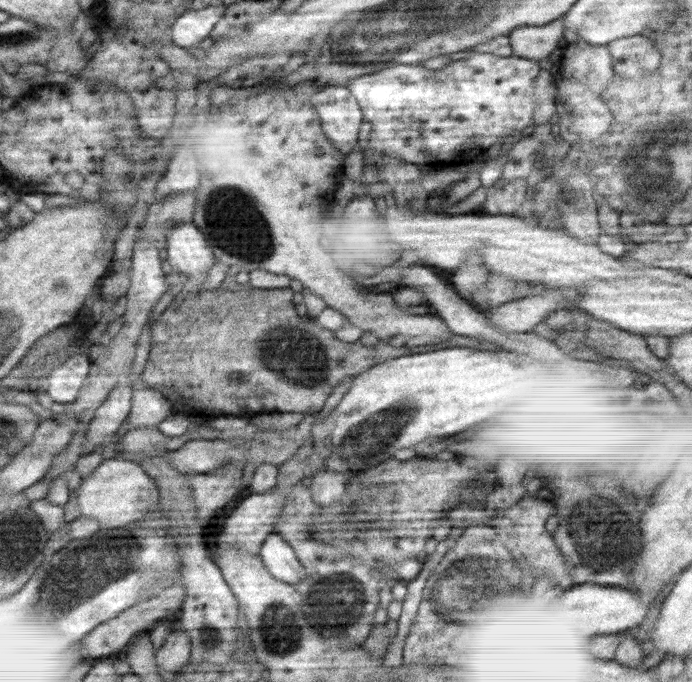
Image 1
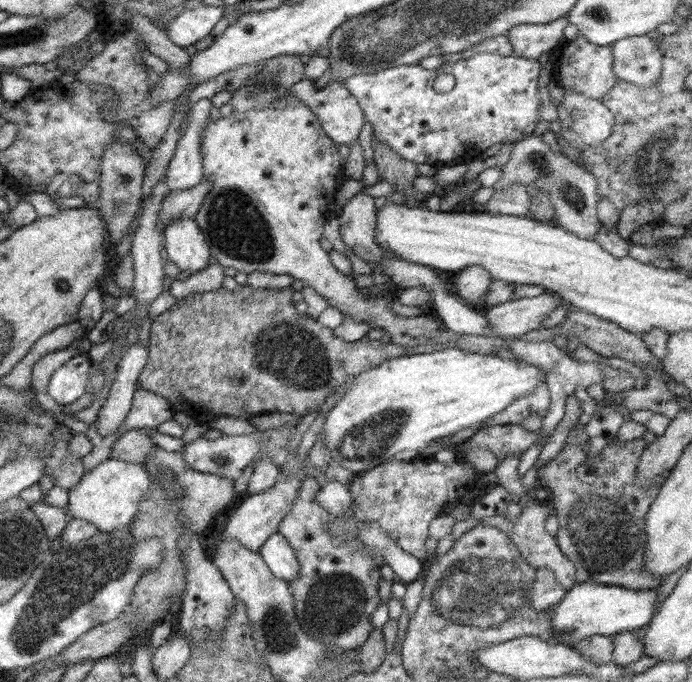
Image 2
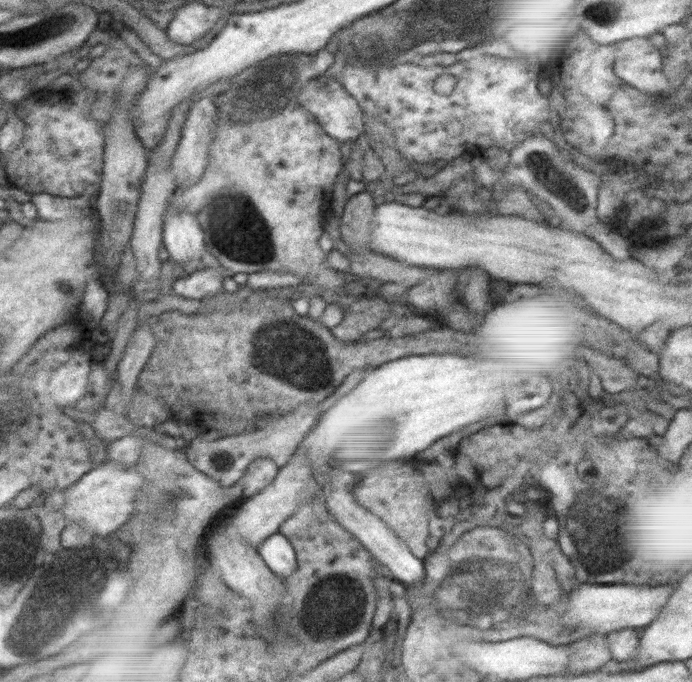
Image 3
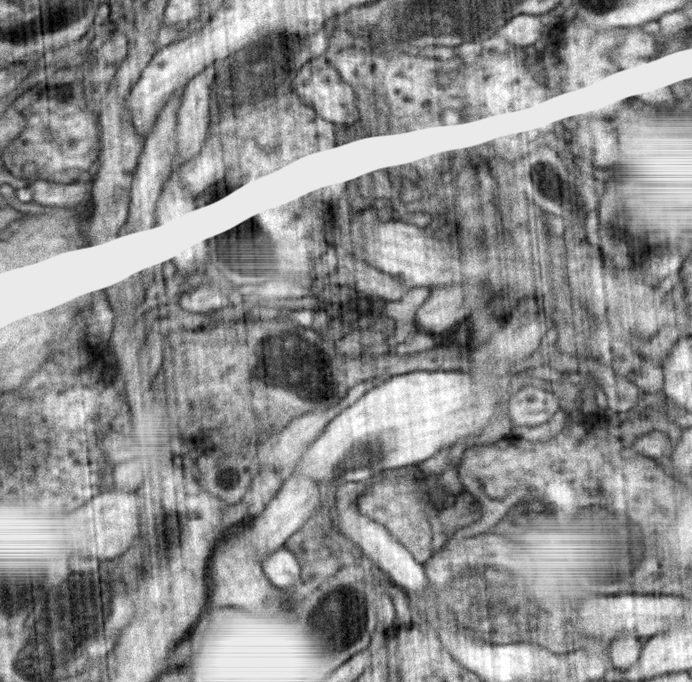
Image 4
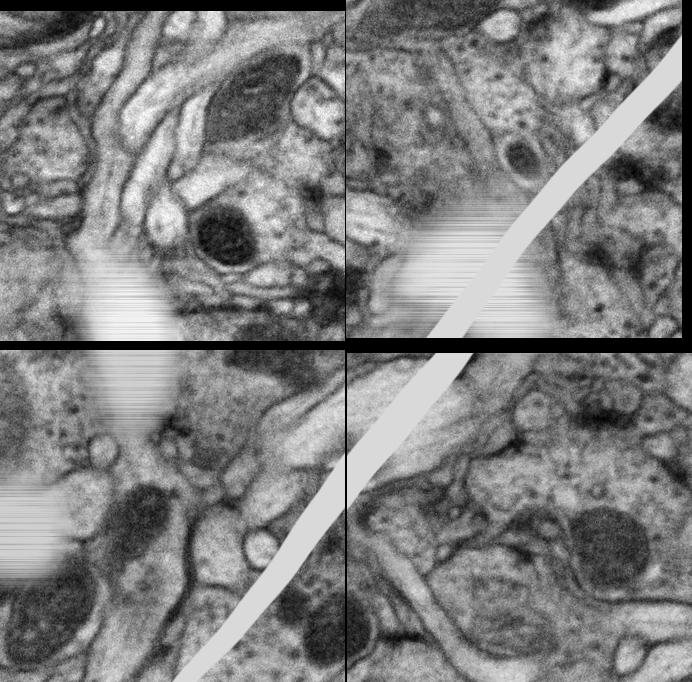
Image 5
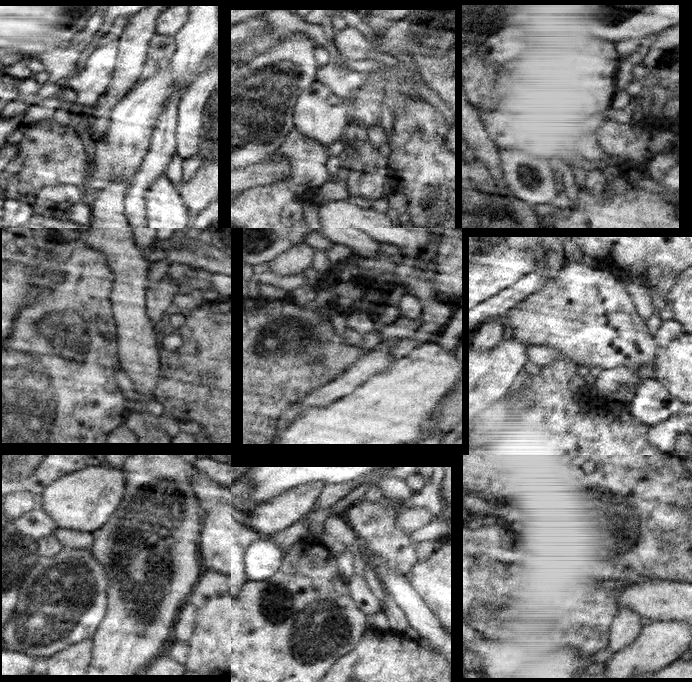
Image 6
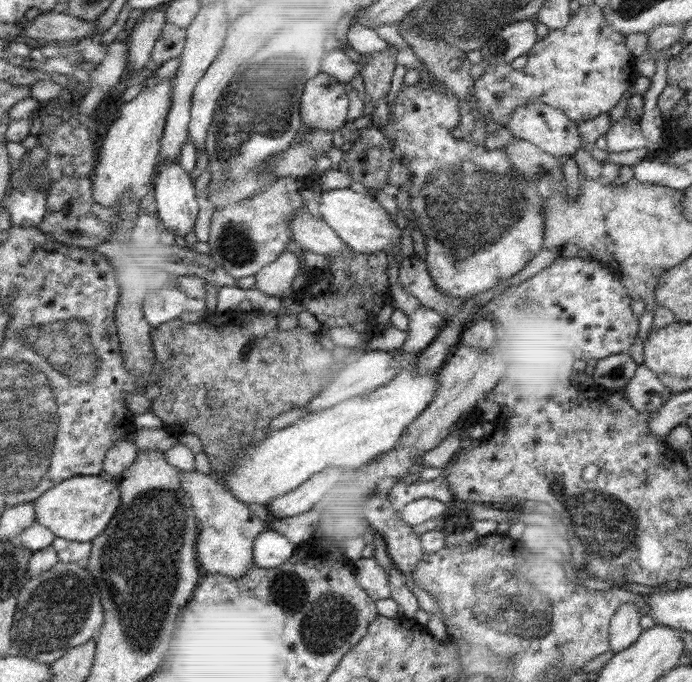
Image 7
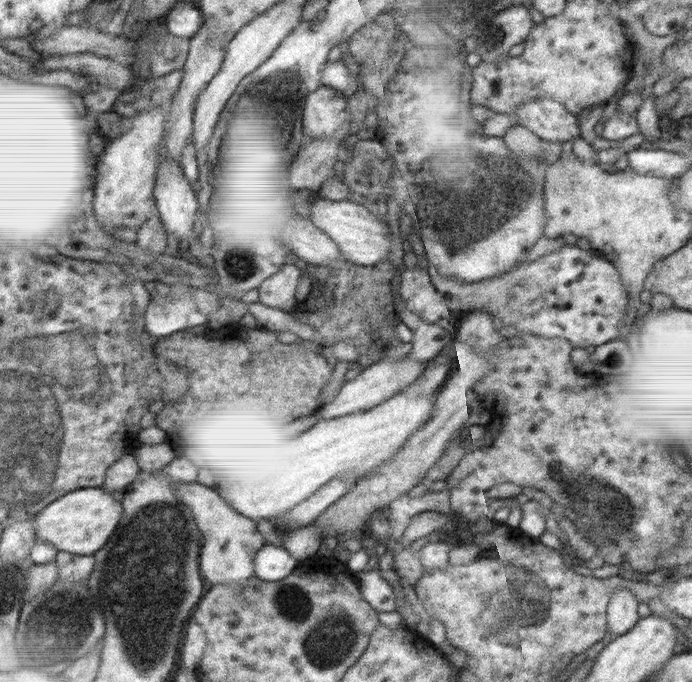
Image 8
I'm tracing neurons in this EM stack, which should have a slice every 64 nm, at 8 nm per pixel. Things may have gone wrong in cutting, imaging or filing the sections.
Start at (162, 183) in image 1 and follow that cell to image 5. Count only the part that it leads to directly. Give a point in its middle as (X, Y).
(192, 121)

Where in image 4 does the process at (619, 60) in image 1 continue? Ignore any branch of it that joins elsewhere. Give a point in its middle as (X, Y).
(636, 52)

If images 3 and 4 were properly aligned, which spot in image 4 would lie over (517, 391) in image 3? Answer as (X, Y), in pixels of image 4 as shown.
(522, 407)

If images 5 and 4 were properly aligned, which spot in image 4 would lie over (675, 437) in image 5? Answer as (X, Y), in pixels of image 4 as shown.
(671, 437)

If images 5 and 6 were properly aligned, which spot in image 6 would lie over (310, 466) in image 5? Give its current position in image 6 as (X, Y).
(314, 480)

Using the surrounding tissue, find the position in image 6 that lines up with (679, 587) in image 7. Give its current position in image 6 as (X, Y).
(680, 583)

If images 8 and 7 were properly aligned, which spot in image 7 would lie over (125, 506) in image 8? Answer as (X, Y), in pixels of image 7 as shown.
(122, 493)

